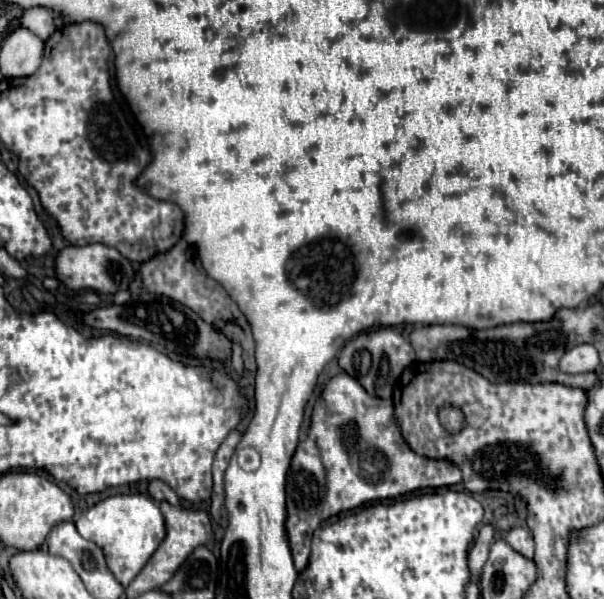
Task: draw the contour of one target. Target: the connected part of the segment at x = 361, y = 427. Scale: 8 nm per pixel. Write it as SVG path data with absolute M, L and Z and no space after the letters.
M347 373L335 375L315 401L309 437L299 443L287 473L287 533L295 569L299 573L305 571L313 533L325 519L371 501L397 499L417 489L437 489L457 483L461 483L457 465L427 459L409 449L395 423L391 399L369 395Z

